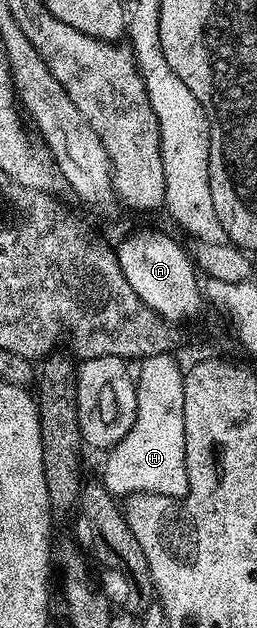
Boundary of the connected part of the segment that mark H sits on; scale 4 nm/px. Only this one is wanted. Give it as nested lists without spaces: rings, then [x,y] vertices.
[[[158,354],[157,356],[149,356],[142,359],[138,363],[139,374],[137,370],[137,377],[135,378],[135,395],[137,396],[137,412],[135,413],[135,423],[133,428],[129,428],[129,432],[125,432],[125,436],[119,443],[111,447],[106,451],[105,458],[107,463],[103,466],[103,475],[101,475],[101,481],[103,487],[109,491],[109,493],[116,496],[130,496],[133,494],[160,494],[161,496],[169,496],[170,498],[184,498],[187,495],[187,489],[191,486],[191,479],[189,477],[189,471],[187,469],[187,455],[189,453],[189,447],[187,447],[187,426],[189,430],[189,422],[185,417],[185,411],[183,409],[183,375],[184,371],[179,370],[179,366],[174,362],[174,357],[171,354]]]

